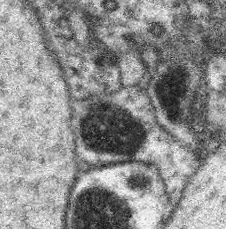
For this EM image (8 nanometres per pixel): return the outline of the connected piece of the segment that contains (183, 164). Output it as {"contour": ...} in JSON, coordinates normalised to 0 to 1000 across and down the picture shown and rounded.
{"contour":[[[611,367],[540,380],[522,402],[398,415],[363,441],[319,428],[310,463],[332,664],[350,699],[376,703],[394,729],[566,703],[681,716],[704,734],[752,882],[779,900],[894,694],[690,537],[673,450],[628,380]]]}

